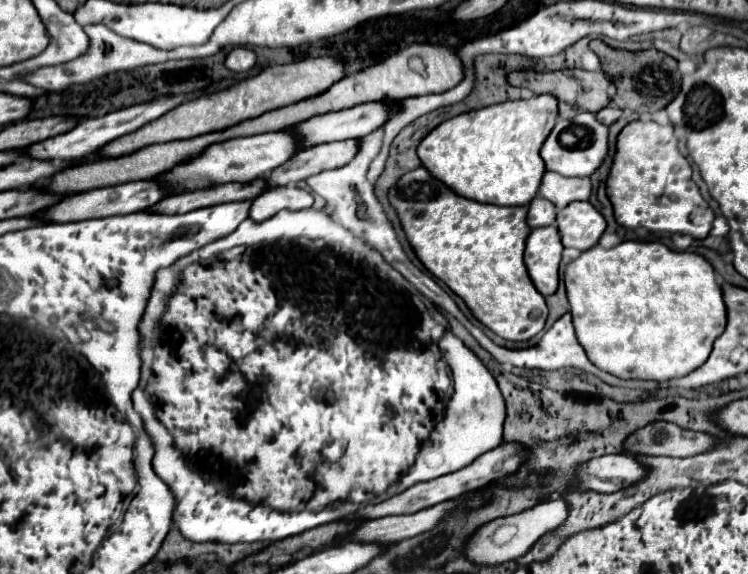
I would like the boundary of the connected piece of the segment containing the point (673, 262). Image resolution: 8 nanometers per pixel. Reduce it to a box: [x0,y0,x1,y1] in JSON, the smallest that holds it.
[564,240,726,382]

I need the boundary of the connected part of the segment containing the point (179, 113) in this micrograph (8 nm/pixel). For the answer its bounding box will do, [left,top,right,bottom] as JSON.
[100,56,346,158]

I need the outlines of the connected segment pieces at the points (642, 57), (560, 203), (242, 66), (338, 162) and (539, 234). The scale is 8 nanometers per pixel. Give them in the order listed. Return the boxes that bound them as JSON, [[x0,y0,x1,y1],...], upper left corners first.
[[590,40,680,112],[538,172,592,210],[226,48,256,72],[266,138,360,188],[526,226,562,296]]

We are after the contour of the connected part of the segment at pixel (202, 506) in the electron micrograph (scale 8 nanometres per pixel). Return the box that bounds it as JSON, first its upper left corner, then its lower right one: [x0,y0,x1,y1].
[132,208,504,544]

